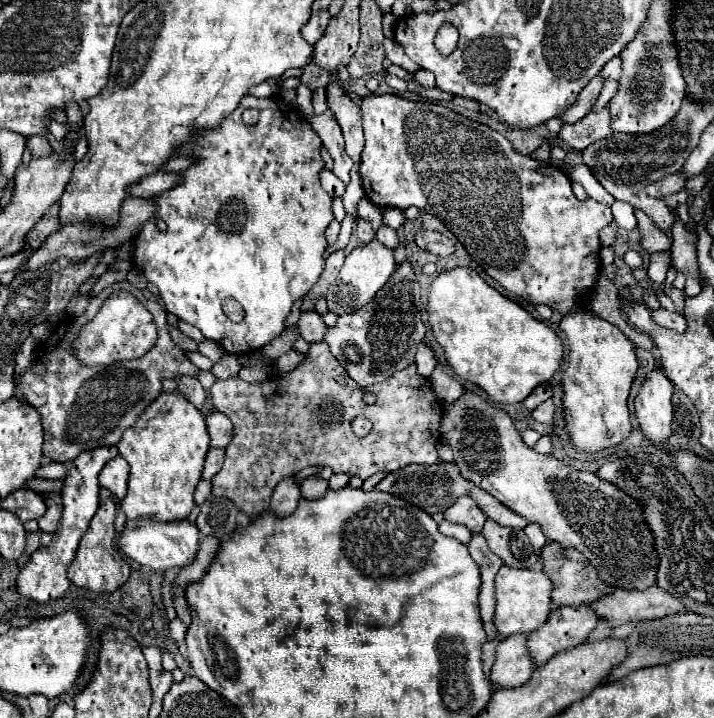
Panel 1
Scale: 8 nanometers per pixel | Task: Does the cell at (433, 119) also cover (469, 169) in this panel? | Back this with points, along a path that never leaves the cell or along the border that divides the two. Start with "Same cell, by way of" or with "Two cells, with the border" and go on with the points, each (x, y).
Same cell, by way of (435, 136)

